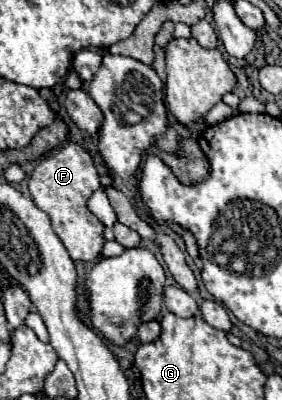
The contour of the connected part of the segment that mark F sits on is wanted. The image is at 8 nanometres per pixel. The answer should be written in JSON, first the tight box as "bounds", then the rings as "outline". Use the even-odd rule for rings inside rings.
{"bounds":[28,144,106,262],"outline":[[[68,144],[56,150],[52,156],[42,160],[34,168],[28,188],[34,198],[34,204],[50,216],[52,228],[62,240],[62,244],[66,246],[70,258],[84,260],[84,262],[88,260],[96,262],[102,256],[102,248],[106,240],[102,232],[104,224],[86,208],[86,202],[92,196],[92,192],[102,188],[90,154],[78,144]]]}

